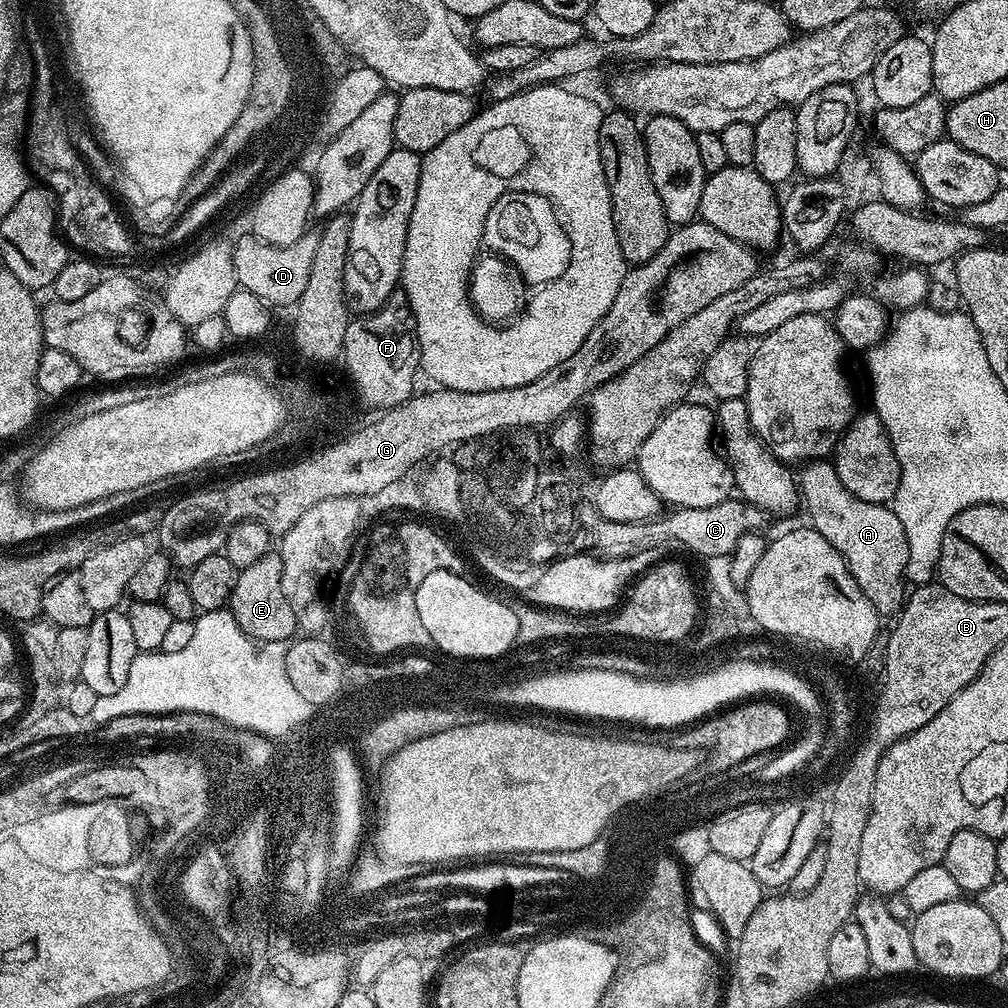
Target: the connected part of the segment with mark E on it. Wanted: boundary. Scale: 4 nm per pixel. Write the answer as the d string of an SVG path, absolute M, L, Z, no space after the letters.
M270 551L258 558L254 566L246 566L237 571L232 587L230 610L234 614L236 624L255 640L291 641L297 635L296 611L290 606L282 586L282 558L279 551Z

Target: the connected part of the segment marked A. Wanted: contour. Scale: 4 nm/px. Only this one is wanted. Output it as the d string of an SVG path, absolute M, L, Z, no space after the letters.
M827 459L811 461L799 469L798 487L803 511L808 511L811 527L816 529L846 562L848 573L858 582L862 594L881 618L899 613L906 599L904 571L908 561L906 530L898 522L898 514L888 504L862 502L854 498L836 473L835 463Z

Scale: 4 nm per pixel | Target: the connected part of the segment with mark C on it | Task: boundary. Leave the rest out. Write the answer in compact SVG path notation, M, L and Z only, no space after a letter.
M729 498L718 502L718 506L698 506L697 508L677 508L665 511L654 520L638 522L610 522L598 514L595 503L580 502L577 506L576 527L571 533L571 551L576 554L598 556L606 560L621 560L638 554L647 548L664 546L667 540L681 544L688 552L700 558L716 555L731 556L738 538L748 532L763 529L765 513L753 504L739 498Z

